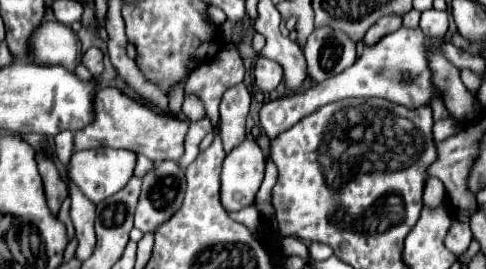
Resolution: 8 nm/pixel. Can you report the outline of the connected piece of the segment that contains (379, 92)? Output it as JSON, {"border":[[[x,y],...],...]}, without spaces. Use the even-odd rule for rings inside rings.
{"border":[[[401,27],[395,33],[379,39],[379,43],[365,47],[363,55],[347,71],[335,75],[335,79],[325,79],[323,83],[311,85],[303,93],[283,95],[263,103],[259,111],[259,121],[261,127],[265,129],[265,135],[275,139],[279,133],[291,129],[299,119],[315,113],[323,103],[333,103],[339,99],[381,97],[391,103],[415,109],[421,105],[429,105],[437,95],[431,77],[433,73],[429,69],[429,59],[427,59],[427,37],[423,35],[423,31],[419,31],[419,27],[417,29]]]}

